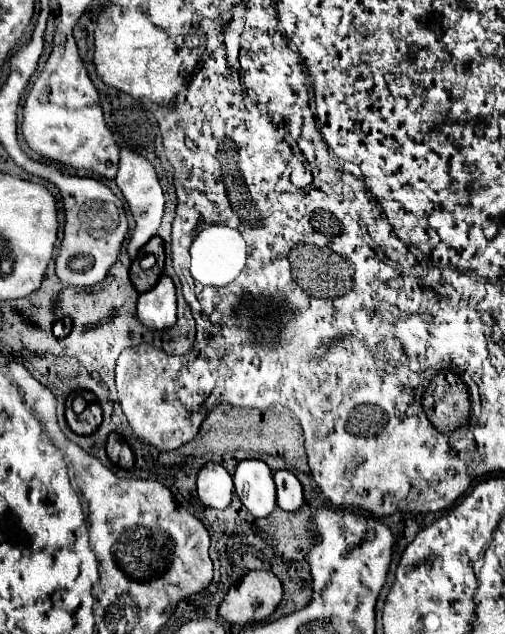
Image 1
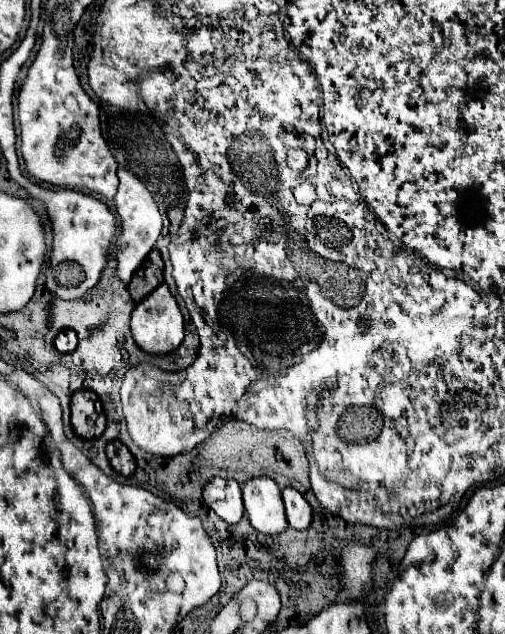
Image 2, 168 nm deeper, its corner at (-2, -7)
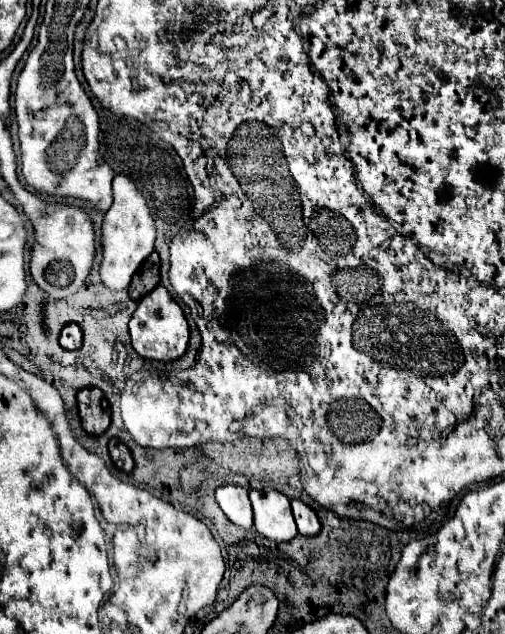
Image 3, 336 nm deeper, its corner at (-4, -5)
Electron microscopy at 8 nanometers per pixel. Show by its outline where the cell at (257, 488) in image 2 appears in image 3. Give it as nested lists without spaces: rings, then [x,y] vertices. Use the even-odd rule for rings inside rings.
[[[250,490],[250,502],[254,510],[254,528],[274,540],[290,542],[298,530],[290,510],[290,500],[278,490]]]

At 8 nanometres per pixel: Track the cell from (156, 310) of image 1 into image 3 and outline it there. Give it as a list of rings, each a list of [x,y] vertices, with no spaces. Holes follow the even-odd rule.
[[[158,284],[150,294],[146,294],[146,298],[138,302],[138,308],[130,320],[130,338],[132,338],[134,350],[142,358],[152,358],[162,362],[176,360],[186,352],[188,336],[190,336],[190,330],[188,330],[184,312],[162,284]]]

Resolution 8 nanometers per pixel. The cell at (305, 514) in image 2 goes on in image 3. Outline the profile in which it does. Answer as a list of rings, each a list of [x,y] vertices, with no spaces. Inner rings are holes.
[[[292,500],[292,512],[302,536],[316,536],[320,532],[320,520],[308,504],[304,504],[302,500]]]

